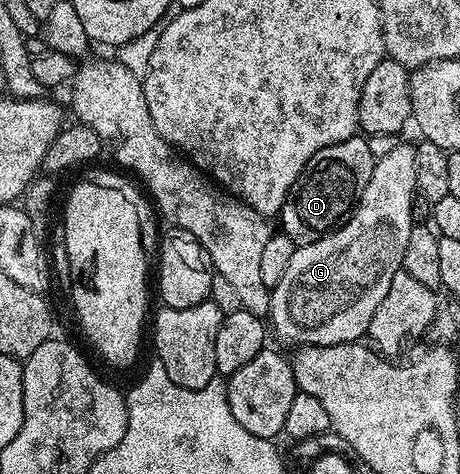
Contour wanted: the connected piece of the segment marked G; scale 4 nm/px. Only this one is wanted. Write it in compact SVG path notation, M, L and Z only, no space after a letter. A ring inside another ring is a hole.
M393 145L385 154L376 158L371 179L357 200L352 213L326 237L315 243L298 245L283 279L269 294L268 324L277 332L281 341L292 347L302 345L338 345L348 341L360 342L369 332L371 315L383 303L391 279L403 269L403 255L407 251L407 239L411 239L413 199L418 192L416 181L416 148L409 145Z

